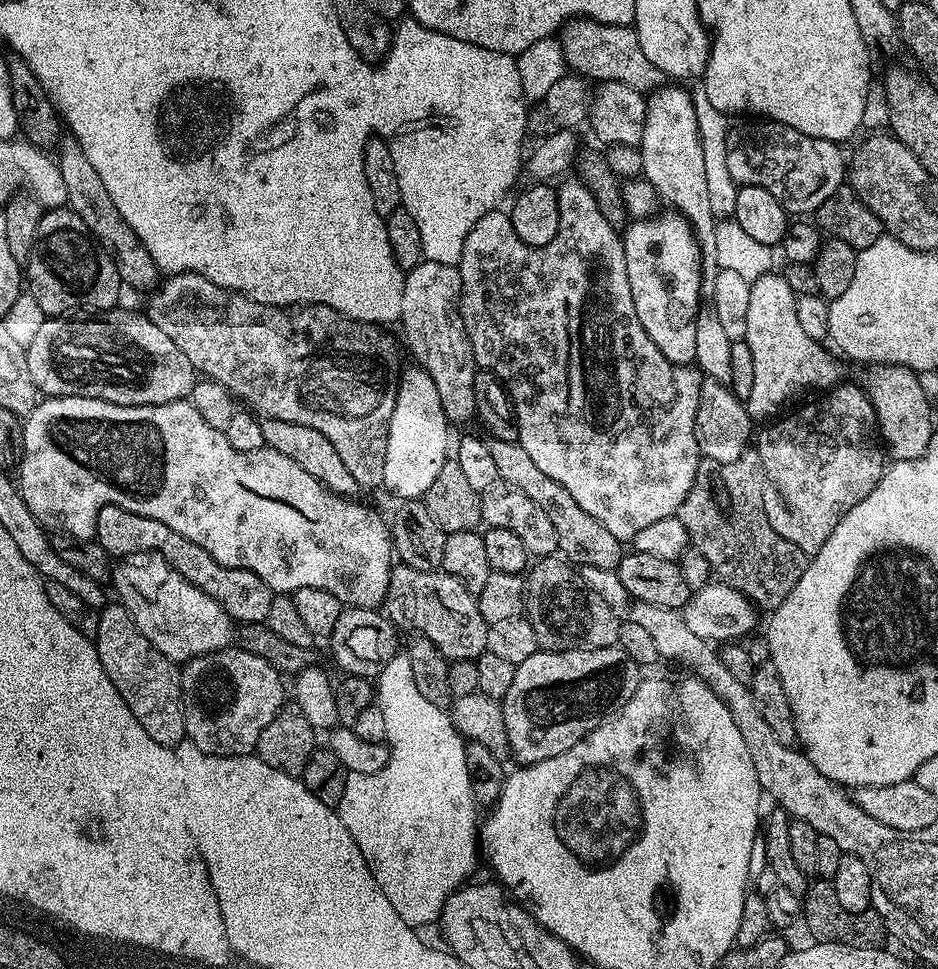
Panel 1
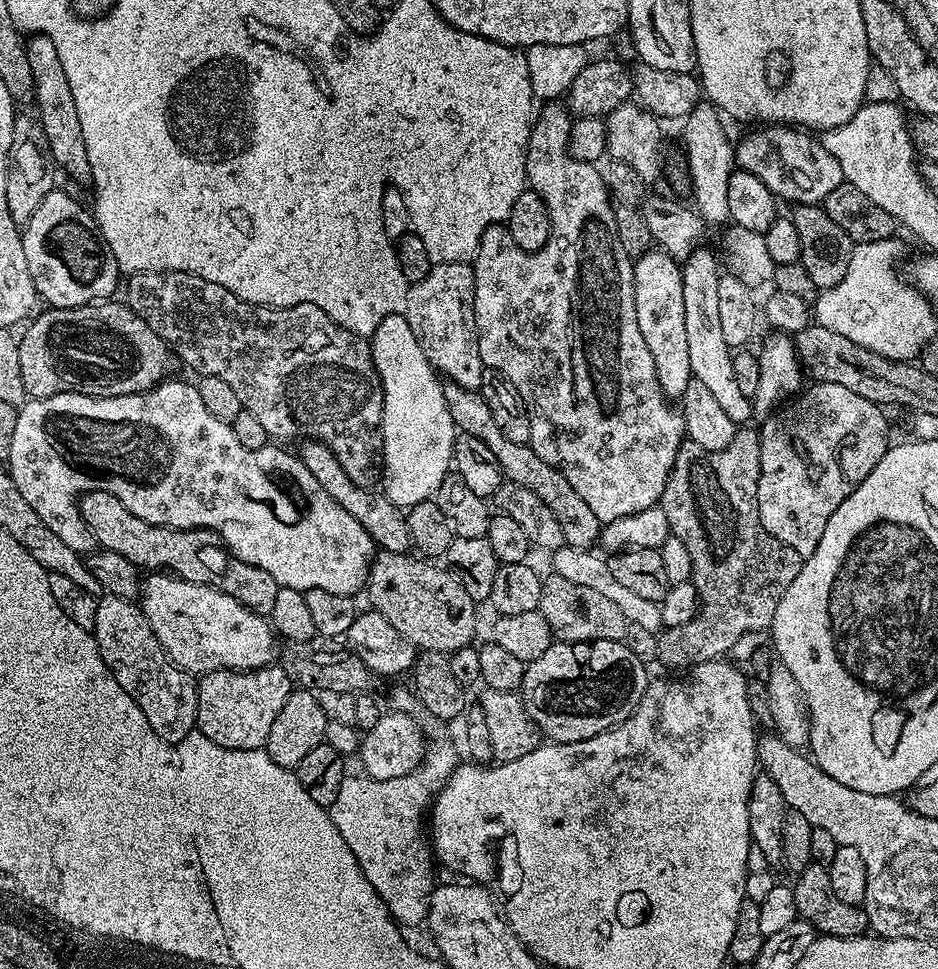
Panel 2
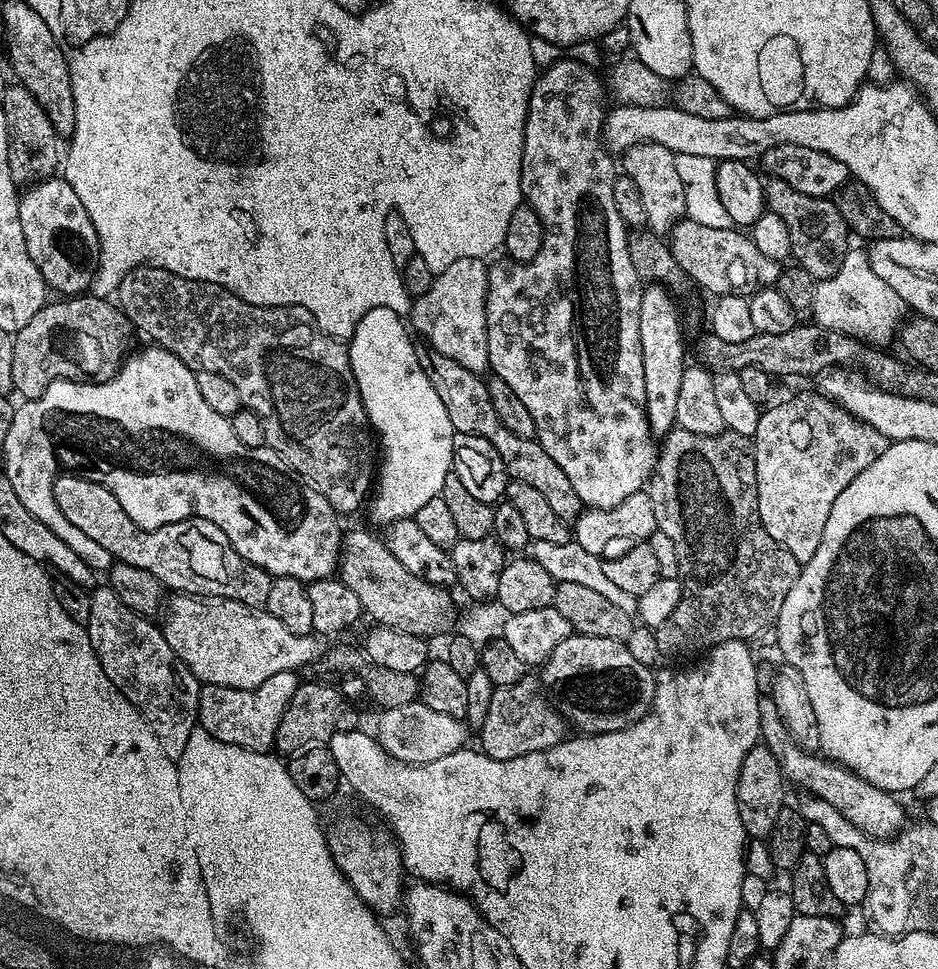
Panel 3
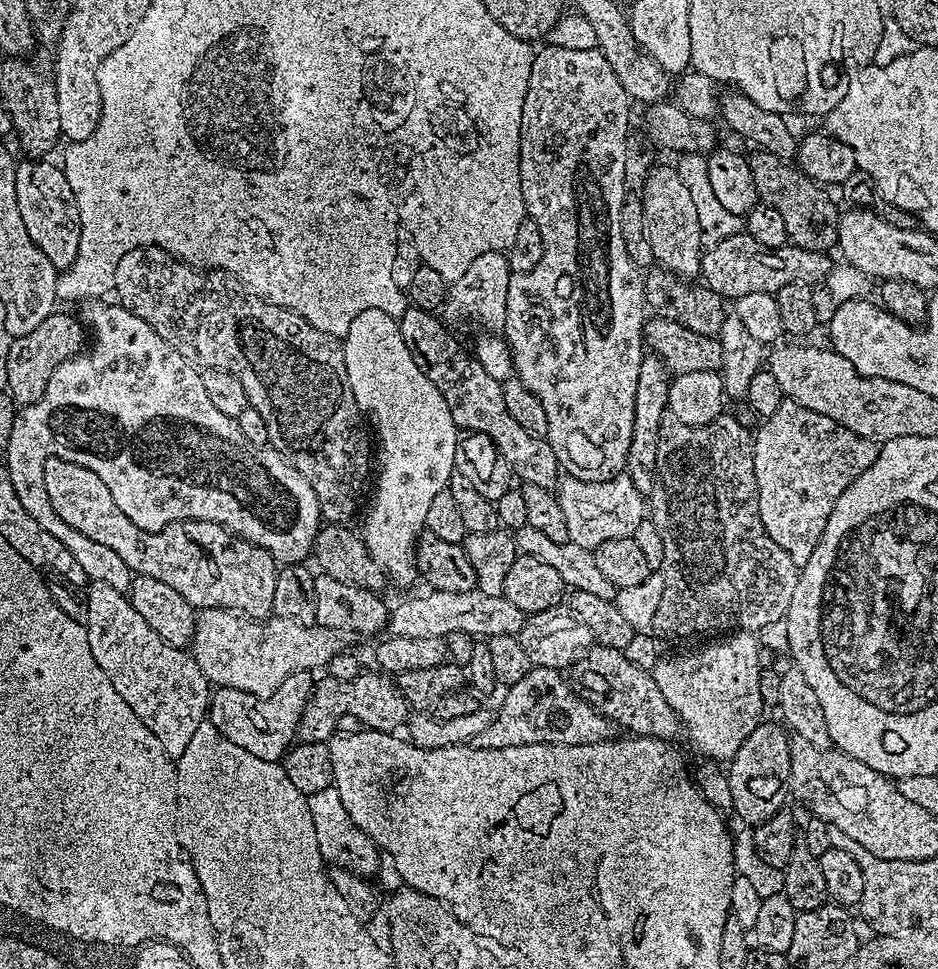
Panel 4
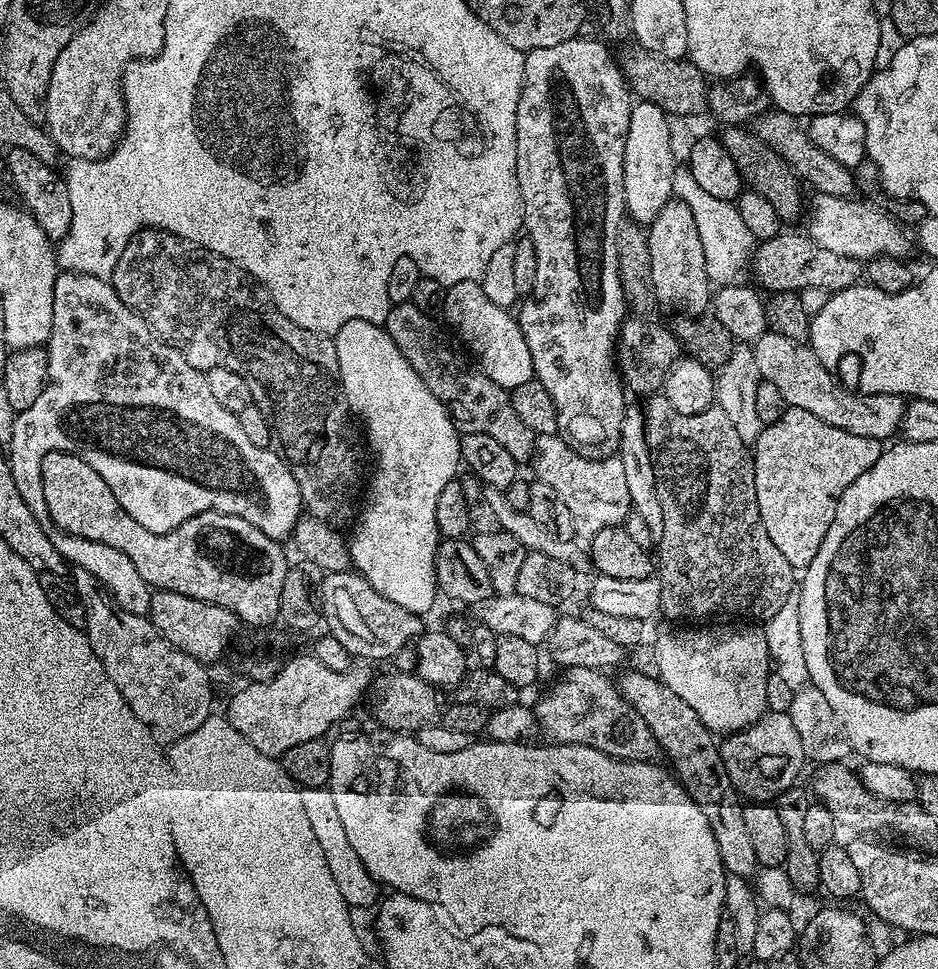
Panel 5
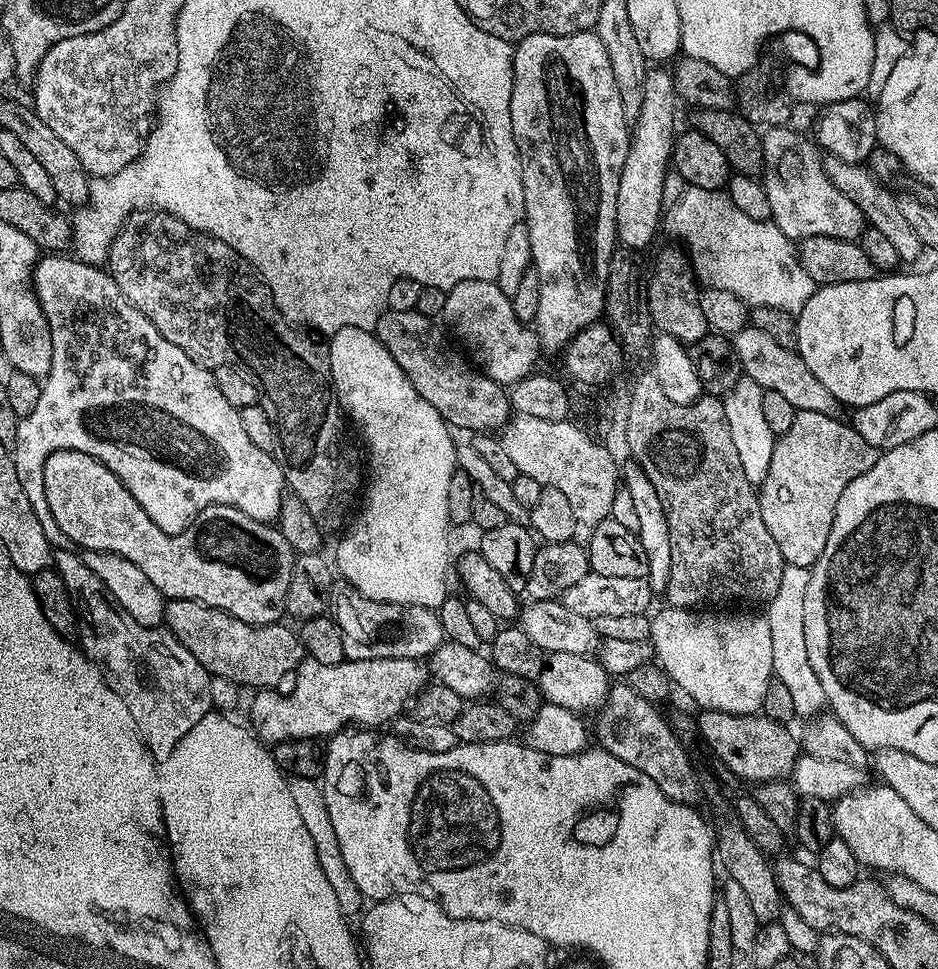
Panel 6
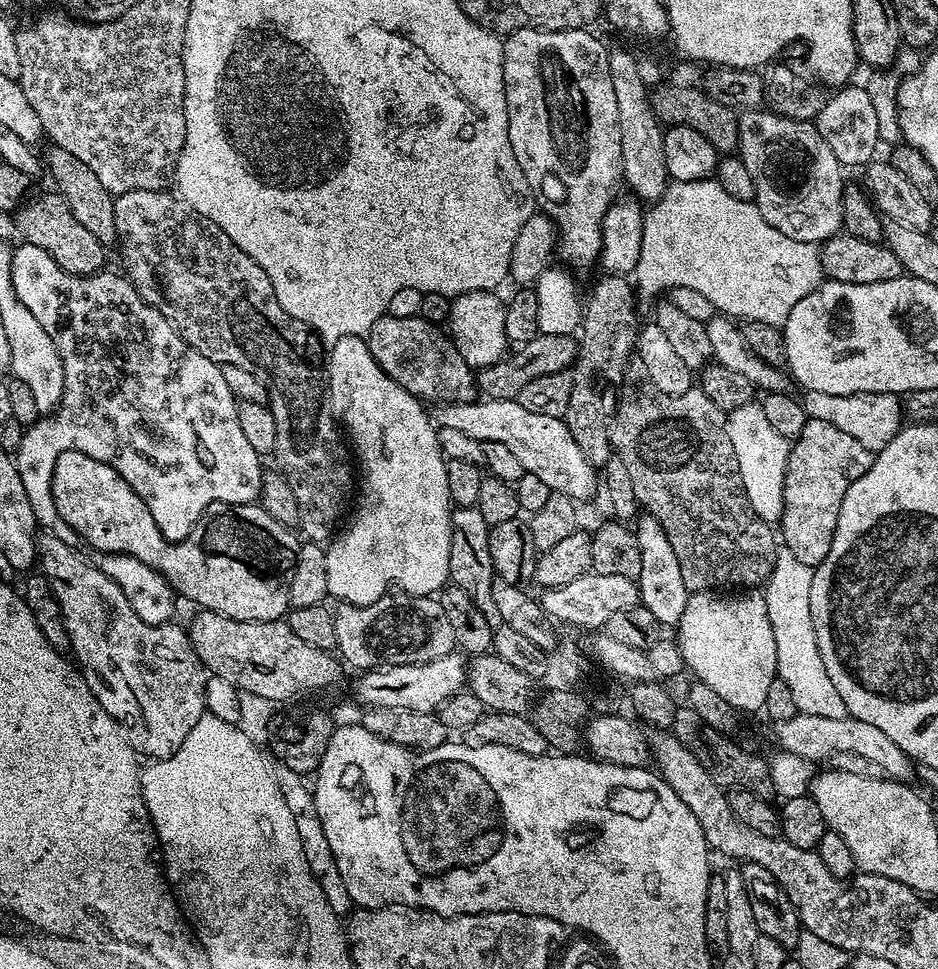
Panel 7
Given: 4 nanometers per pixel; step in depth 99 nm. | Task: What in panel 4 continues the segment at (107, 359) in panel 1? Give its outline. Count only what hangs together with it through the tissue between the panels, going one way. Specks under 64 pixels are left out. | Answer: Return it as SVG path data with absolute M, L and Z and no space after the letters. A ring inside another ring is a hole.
M53 310L41 324L30 334L22 334L12 340L6 362L6 378L8 379L7 393L12 397L12 403L17 406L38 402L46 394L46 386L50 374L62 362L81 351L80 328L82 321L79 315Z

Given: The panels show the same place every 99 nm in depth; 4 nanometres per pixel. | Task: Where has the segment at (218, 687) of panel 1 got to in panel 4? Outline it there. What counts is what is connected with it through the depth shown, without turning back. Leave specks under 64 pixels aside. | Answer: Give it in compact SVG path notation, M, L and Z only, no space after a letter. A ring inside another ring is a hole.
M307 672L290 674L268 696L255 696L246 690L216 688L208 702L207 719L234 746L250 750L254 758L279 761L296 740L296 727L303 708L312 695L314 680Z

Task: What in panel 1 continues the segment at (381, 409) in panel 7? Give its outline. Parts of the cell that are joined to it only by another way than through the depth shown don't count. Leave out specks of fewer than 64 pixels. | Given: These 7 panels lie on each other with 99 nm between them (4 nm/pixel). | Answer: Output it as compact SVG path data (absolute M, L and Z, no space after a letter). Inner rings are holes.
M411 367L401 371L394 414L388 419L386 442L383 487L389 488L400 502L418 500L428 493L430 486L434 486L434 478L438 478L438 470L442 470L444 461L450 456L450 425L442 410L442 398L438 398L438 389L430 374L422 367Z

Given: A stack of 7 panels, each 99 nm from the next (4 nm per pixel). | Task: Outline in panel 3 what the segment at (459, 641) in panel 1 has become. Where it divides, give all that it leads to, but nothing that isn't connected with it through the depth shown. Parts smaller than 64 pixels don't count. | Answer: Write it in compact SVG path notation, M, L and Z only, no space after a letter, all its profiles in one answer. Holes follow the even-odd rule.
M348 532L342 536L339 579L358 597L361 609L373 616L377 625L397 628L415 636L433 638L443 632L451 633L458 620L458 608L452 601L452 592L439 588L422 578L416 578L386 550L383 539L372 532Z

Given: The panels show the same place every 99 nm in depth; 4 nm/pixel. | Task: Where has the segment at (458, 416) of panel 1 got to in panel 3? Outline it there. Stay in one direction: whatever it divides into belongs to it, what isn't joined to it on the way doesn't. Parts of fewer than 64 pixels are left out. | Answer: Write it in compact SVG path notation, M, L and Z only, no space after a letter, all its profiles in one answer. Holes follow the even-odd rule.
M458 258L446 270L435 273L430 290L412 301L411 327L421 332L423 339L438 354L454 358L458 366L481 374L489 371L486 342L486 294L489 265L481 258Z

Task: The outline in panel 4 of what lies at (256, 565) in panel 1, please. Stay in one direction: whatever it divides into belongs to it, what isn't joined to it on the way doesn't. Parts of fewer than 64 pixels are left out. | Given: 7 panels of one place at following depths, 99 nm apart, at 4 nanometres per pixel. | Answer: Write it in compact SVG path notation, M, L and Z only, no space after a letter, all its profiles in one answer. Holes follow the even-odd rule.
M104 298L89 299L83 305L85 308L79 309L78 312L81 321L87 327L89 324L93 328L93 344L89 348L87 345L76 355L71 356L69 360L58 365L54 374L50 374L46 394L42 398L38 398L38 402L23 405L17 411L14 430L10 434L8 443L6 463L10 482L14 482L14 494L18 494L18 499L21 500L24 509L38 521L38 526L42 526L42 530L50 530L50 534L54 534L54 538L58 538L58 542L62 542L62 546L69 548L75 556L83 557L85 555L84 536L73 532L70 526L66 526L66 522L62 522L62 518L58 518L58 514L54 514L54 510L50 506L50 498L46 498L46 478L44 477L46 458L57 456L66 458L66 462L86 466L86 470L94 470L94 474L98 474L98 478L102 478L102 482L106 482L106 486L110 486L110 494L114 494L114 502L118 502L122 514L126 514L126 518L130 518L130 522L134 522L134 526L138 526L144 532L161 532L167 524L173 524L179 520L209 520L227 528L232 535L239 536L241 540L266 550L276 559L277 565L287 566L307 561L312 544L316 541L316 536L322 527L320 503L310 482L306 482L306 478L302 478L302 474L298 474L298 470L294 470L294 466L288 463L275 448L254 446L250 442L246 442L246 438L242 438L242 430L238 430L235 419L221 414L210 402L210 397L207 396L206 389L202 387L202 378L196 367L190 362L186 362L186 358L182 358L182 354L178 354L178 350L174 350L174 346L170 346L170 342L158 338L156 331L146 322L142 322L142 318L130 314L130 310L126 310L118 302L107 304L106 301L107 299Z

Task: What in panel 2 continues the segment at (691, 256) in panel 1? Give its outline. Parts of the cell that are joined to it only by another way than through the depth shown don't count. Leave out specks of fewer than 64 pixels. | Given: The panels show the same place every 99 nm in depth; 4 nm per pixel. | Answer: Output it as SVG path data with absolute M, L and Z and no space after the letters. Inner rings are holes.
M649 250L635 257L632 273L638 330L642 330L642 338L646 338L646 347L650 349L650 358L654 358L654 368L664 395L679 398L692 381L680 264L663 250Z

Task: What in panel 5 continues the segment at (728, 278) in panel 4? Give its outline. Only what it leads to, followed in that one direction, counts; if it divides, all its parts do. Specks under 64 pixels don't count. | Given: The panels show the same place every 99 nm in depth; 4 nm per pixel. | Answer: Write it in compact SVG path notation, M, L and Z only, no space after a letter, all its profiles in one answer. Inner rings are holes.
M781 231L774 241L774 247L776 247L776 252L768 252L760 261L758 261L759 259L755 261L755 264L757 263L757 282L755 281L755 283L765 293L799 293L801 288L813 288L814 290L826 290L831 294L861 283L861 261L846 258L846 254L837 254L831 250L825 250L824 247L818 246L818 242L814 242L803 231Z

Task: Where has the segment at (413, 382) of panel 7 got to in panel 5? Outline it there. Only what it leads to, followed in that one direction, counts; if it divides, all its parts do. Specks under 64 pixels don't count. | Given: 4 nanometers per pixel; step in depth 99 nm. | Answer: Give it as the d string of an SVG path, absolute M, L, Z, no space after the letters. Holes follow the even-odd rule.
M411 302L393 304L382 327L388 331L390 338L394 338L394 346L398 346L402 358L406 358L406 362L418 370L418 378L426 382L430 394L442 402L457 432L490 434L490 438L506 446L510 458L517 462L531 461L538 437L530 430L530 426L526 426L526 422L522 422L522 418L518 418L510 392L488 378L463 347L455 343L452 345L448 341L449 333L443 328L444 333L432 319L429 313L418 310L418 306Z

